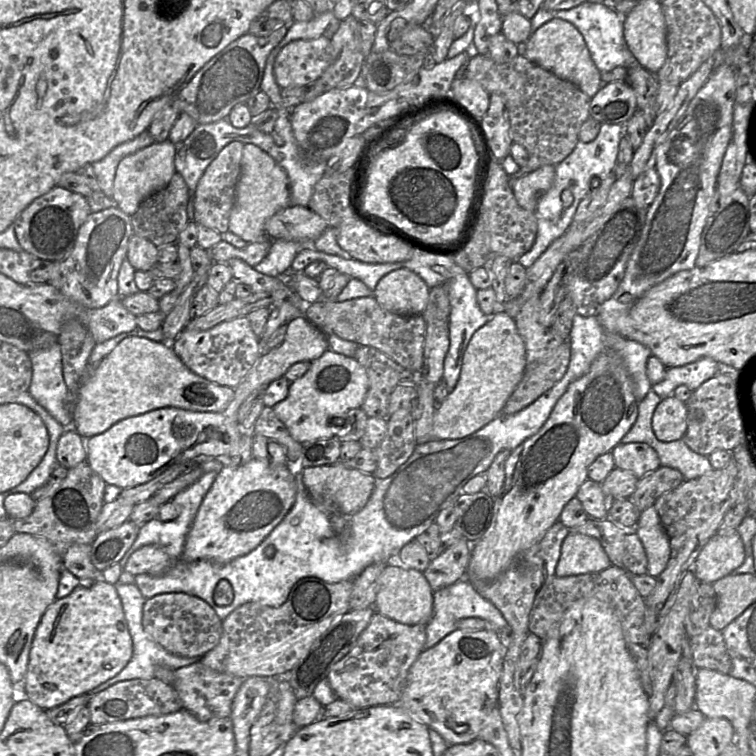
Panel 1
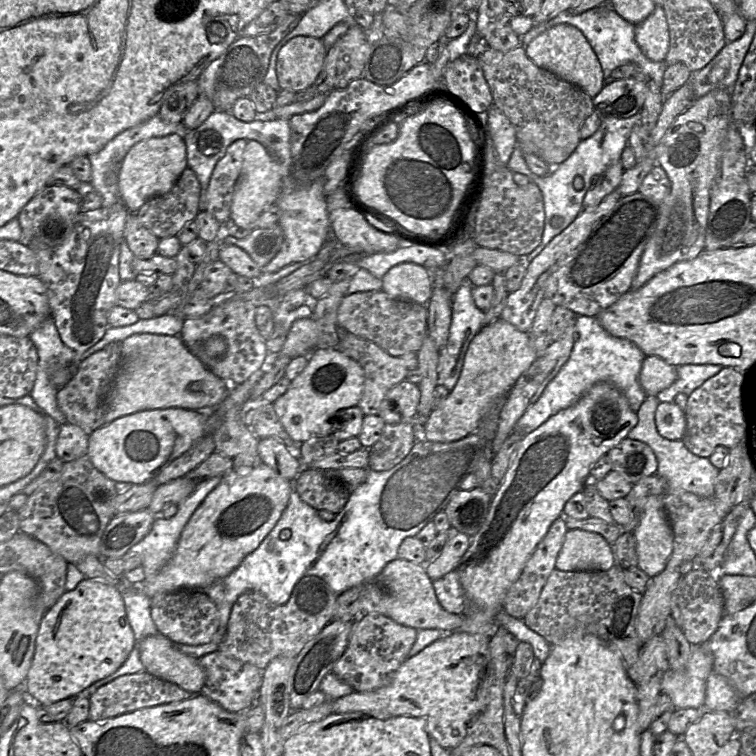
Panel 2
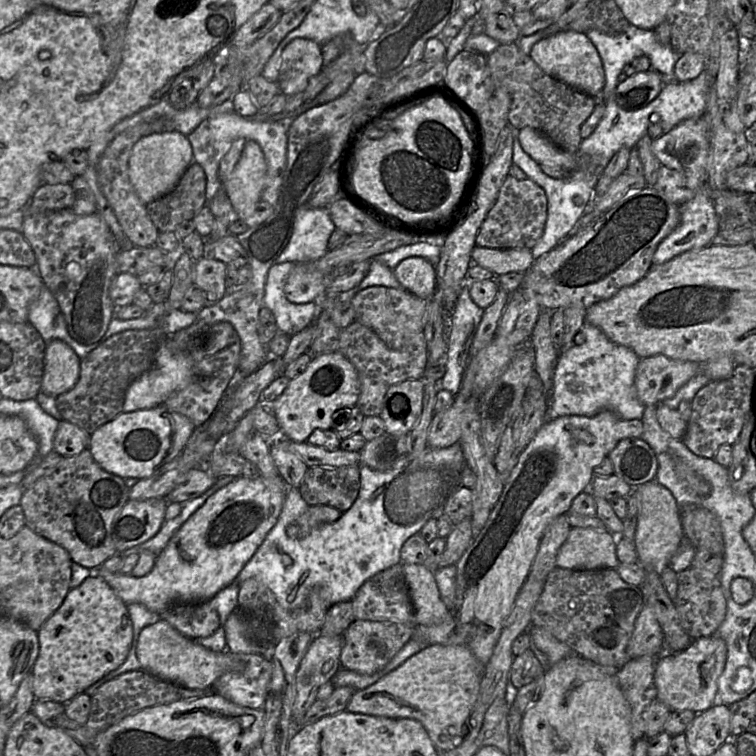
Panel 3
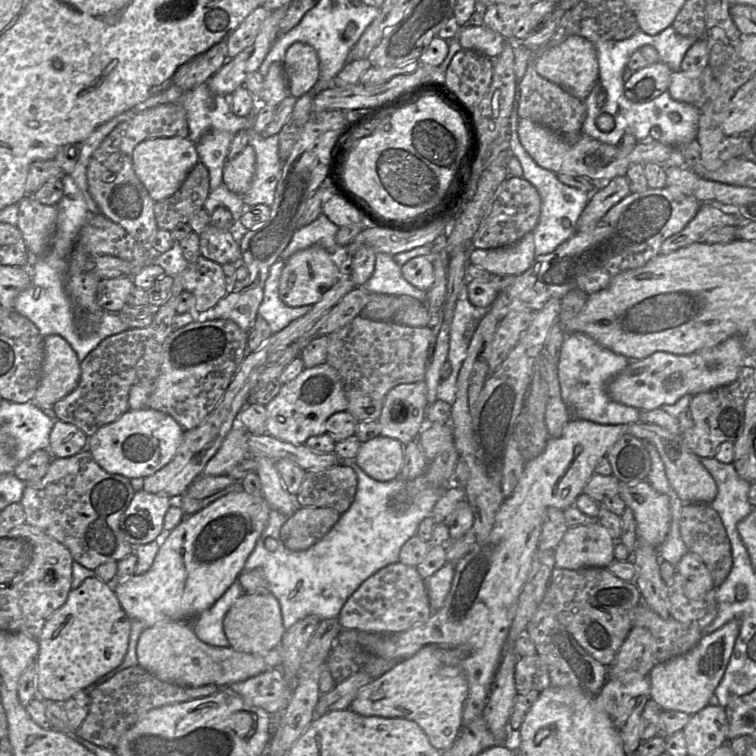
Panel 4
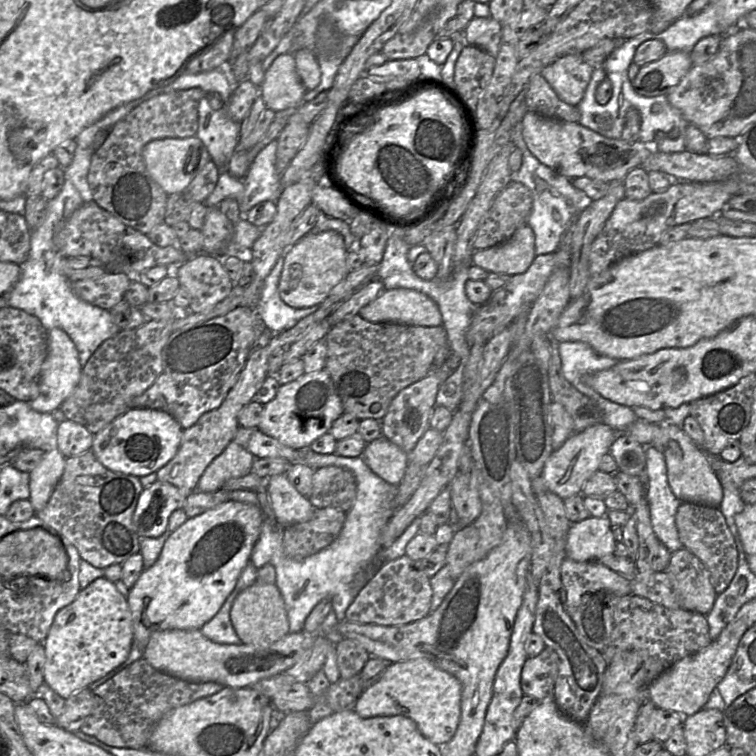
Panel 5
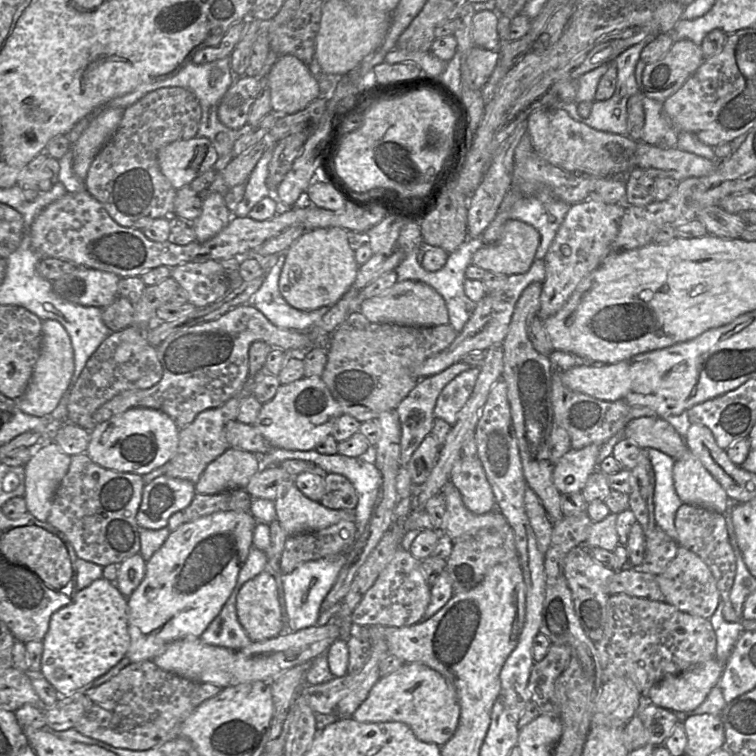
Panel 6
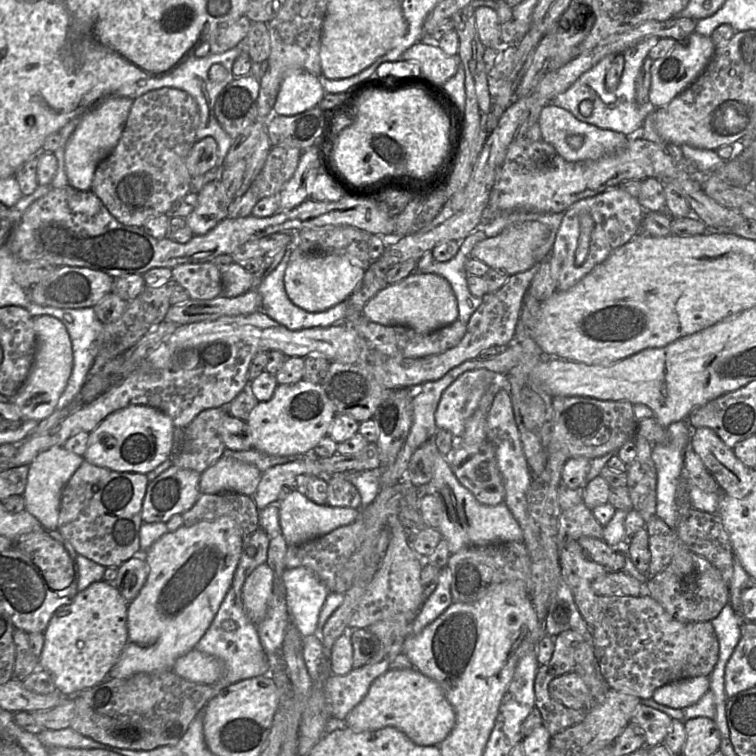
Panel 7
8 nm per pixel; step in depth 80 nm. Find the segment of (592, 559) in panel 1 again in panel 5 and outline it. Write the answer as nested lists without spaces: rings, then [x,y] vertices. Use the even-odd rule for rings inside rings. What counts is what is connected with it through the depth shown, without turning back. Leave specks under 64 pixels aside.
[[[606,515],[571,523],[565,538],[566,557],[578,562],[597,561],[611,555],[616,544]]]

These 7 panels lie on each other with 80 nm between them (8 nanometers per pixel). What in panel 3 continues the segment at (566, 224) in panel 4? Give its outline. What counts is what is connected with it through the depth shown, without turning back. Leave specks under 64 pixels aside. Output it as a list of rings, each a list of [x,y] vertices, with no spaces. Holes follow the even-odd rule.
[[[511,126],[513,135],[512,163],[519,166],[526,176],[538,184],[547,197],[547,218],[541,238],[531,249],[532,256],[535,259],[542,254],[555,248],[560,242],[568,237],[568,234],[577,224],[579,218],[584,212],[587,212],[587,203],[592,194],[592,200],[595,200],[594,187],[600,175],[583,170],[571,170],[570,177],[565,179],[555,179],[545,174],[540,165],[532,159],[521,147],[519,142],[519,130]]]

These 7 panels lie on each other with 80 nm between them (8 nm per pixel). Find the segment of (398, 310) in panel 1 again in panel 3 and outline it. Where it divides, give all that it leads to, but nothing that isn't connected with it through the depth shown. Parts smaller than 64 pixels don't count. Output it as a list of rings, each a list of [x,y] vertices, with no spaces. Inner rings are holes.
[[[420,256],[403,259],[394,269],[394,276],[401,288],[427,300],[436,291],[434,262]]]

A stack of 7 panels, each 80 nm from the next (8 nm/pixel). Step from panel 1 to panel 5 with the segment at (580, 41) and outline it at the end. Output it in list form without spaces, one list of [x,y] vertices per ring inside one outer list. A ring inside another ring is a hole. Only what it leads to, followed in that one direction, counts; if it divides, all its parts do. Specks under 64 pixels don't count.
[[[569,54],[546,66],[540,74],[562,101],[577,106],[593,72],[594,68],[583,60],[581,54]]]

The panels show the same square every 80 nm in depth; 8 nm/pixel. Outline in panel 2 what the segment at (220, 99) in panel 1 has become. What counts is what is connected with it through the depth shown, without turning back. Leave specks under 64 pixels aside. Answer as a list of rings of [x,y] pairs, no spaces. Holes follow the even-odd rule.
[[[289,13],[283,23],[270,33],[252,37],[240,35],[201,72],[197,78],[199,95],[209,98],[216,111],[230,111],[237,99],[249,97],[254,88],[263,82],[273,49],[297,26],[301,17]]]

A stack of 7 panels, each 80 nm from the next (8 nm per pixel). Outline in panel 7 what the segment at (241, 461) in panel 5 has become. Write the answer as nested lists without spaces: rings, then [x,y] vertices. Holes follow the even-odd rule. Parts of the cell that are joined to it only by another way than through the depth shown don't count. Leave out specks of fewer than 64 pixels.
[[[222,455],[200,475],[201,494],[234,492],[252,496],[260,482],[262,472],[255,466],[231,456]]]

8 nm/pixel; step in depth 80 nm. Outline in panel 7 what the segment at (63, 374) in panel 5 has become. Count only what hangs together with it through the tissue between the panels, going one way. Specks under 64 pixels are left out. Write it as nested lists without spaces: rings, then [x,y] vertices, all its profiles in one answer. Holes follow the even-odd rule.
[[[49,315],[34,317],[37,335],[37,351],[31,370],[10,401],[24,418],[41,421],[56,409],[57,402],[63,393],[72,372],[72,344],[65,325]]]

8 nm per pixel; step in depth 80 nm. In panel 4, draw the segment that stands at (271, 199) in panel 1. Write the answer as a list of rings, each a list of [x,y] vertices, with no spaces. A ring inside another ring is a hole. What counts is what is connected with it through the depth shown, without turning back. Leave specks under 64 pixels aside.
[[[248,144],[234,158],[227,159],[223,171],[223,183],[232,192],[244,196],[251,187],[255,168],[255,150]]]

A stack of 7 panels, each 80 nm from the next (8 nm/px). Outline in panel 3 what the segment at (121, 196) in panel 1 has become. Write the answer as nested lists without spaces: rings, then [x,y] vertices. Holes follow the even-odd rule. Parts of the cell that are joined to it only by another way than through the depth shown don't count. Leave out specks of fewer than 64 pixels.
[[[176,131],[151,134],[133,146],[128,162],[130,182],[140,200],[147,205],[171,193],[193,162],[192,146],[184,134]]]

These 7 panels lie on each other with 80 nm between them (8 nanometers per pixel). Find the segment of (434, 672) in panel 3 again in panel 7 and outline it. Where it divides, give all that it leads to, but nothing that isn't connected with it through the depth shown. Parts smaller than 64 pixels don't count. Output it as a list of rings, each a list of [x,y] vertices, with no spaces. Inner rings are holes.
[[[415,668],[388,669],[376,678],[365,697],[347,715],[343,724],[356,732],[387,726],[402,731],[419,746],[438,746],[451,733],[456,714],[438,683]]]

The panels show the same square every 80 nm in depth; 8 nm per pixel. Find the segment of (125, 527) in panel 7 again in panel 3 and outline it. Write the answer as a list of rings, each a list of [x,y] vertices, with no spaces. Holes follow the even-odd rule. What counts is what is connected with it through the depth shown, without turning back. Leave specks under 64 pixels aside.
[[[85,448],[78,455],[65,457],[59,464],[49,469],[29,488],[25,489],[20,499],[20,506],[25,517],[25,526],[47,540],[58,544],[69,553],[72,562],[95,570],[105,560],[118,554],[112,536],[115,517],[130,500],[130,488],[123,478],[104,470]]]

